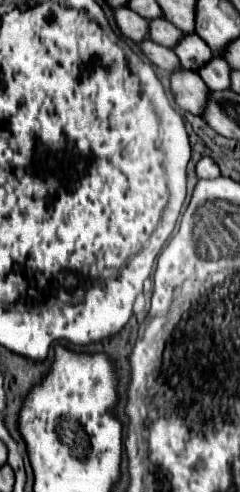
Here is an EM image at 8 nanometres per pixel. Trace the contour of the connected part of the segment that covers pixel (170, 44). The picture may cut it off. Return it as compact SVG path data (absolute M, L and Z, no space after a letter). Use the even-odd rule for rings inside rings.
M156 18L150 22L150 40L166 48L174 48L174 42L178 42L178 38L182 38L182 30L178 30L166 18Z

